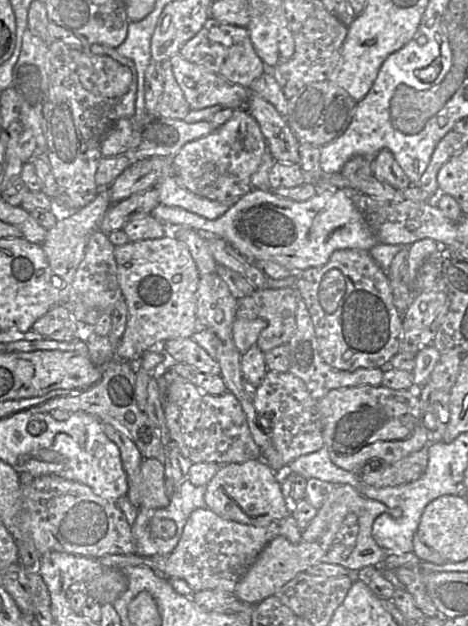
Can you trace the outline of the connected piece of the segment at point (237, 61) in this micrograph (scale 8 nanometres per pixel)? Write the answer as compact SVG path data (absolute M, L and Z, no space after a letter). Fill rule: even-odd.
M209 16L202 29L179 50L182 57L199 64L230 82L249 88L265 71L266 65L257 54L248 27L224 23Z

